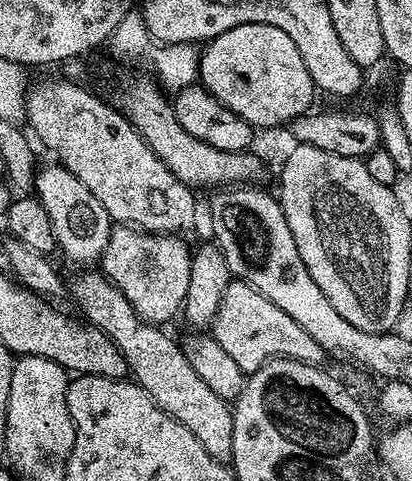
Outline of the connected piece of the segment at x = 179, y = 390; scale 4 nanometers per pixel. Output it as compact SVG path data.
M84 271L81 277L70 281L70 297L81 309L83 320L89 325L98 327L122 351L128 364L131 380L142 386L154 399L154 403L166 415L170 415L182 427L186 427L206 447L206 451L215 461L231 462L232 459L232 409L229 402L224 401L202 379L198 379L198 371L190 367L190 359L186 359L183 348L176 345L163 332L163 328L150 325L140 318L130 307L130 303L118 287L112 284L103 272Z

